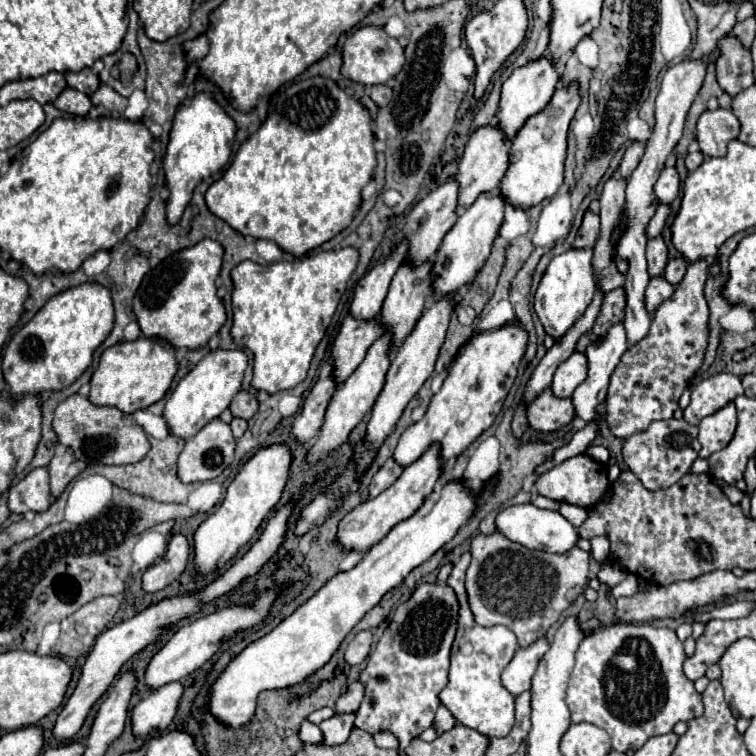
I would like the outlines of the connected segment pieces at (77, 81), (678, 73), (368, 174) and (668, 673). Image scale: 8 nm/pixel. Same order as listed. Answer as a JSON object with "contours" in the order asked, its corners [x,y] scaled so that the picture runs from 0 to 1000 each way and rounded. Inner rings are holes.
{"contours":[[[[114,90],[108,95],[87,95],[87,108],[93,116],[101,116],[106,122],[114,122],[114,124],[122,124],[124,116],[119,114],[119,106],[122,106],[122,93]]],[[[931,77],[931,79],[905,79],[905,82],[884,90],[884,95],[878,98],[876,111],[873,111],[873,124],[868,130],[868,167],[862,169],[862,180],[857,185],[854,204],[849,206],[844,222],[831,235],[828,272],[825,272],[825,310],[817,320],[817,339],[831,347],[828,376],[825,376],[828,394],[831,394],[825,434],[831,439],[833,455],[844,455],[857,442],[860,426],[862,426],[862,415],[852,405],[852,384],[854,384],[857,370],[860,370],[857,357],[854,357],[854,339],[852,339],[852,328],[854,328],[854,320],[857,320],[854,299],[857,299],[857,291],[865,286],[868,272],[870,272],[870,265],[862,254],[862,246],[870,238],[881,209],[886,206],[886,201],[892,198],[892,193],[897,190],[897,185],[902,180],[902,169],[905,169],[910,143],[913,143],[915,132],[921,130],[921,122],[926,119],[926,111],[934,101],[934,87],[937,87],[937,77]]],[[[413,101],[413,103],[399,103],[394,108],[386,108],[384,114],[378,114],[362,132],[362,146],[360,151],[352,156],[352,161],[341,169],[341,175],[336,175],[312,201],[304,222],[294,230],[291,238],[286,238],[275,254],[272,254],[272,270],[278,275],[278,280],[283,286],[291,286],[294,291],[299,291],[302,296],[307,296],[307,302],[312,302],[315,307],[323,307],[323,312],[333,312],[333,315],[354,315],[362,317],[376,333],[384,333],[386,339],[402,339],[405,333],[421,328],[423,323],[434,320],[437,315],[442,315],[447,307],[452,307],[468,288],[468,280],[476,275],[479,267],[479,249],[492,238],[495,222],[497,222],[497,198],[495,198],[495,175],[489,169],[492,156],[489,148],[468,130],[463,130],[442,106],[437,103],[426,103],[426,101]]],[[[831,823],[831,825],[807,825],[807,828],[794,828],[791,833],[780,836],[772,841],[772,847],[767,849],[767,857],[762,860],[762,881],[751,897],[751,913],[749,913],[749,931],[754,937],[754,944],[757,944],[757,955],[780,955],[791,963],[799,963],[807,976],[810,976],[810,989],[815,995],[831,995],[831,992],[844,992],[852,987],[852,981],[862,974],[870,974],[870,971],[884,971],[889,968],[892,958],[905,952],[915,952],[915,950],[923,950],[931,944],[931,931],[929,931],[929,918],[921,915],[918,910],[918,902],[913,902],[905,889],[902,889],[902,878],[907,873],[907,862],[902,857],[902,849],[897,847],[894,841],[894,833],[889,831],[868,831],[862,825],[839,825],[839,823]]]]}

